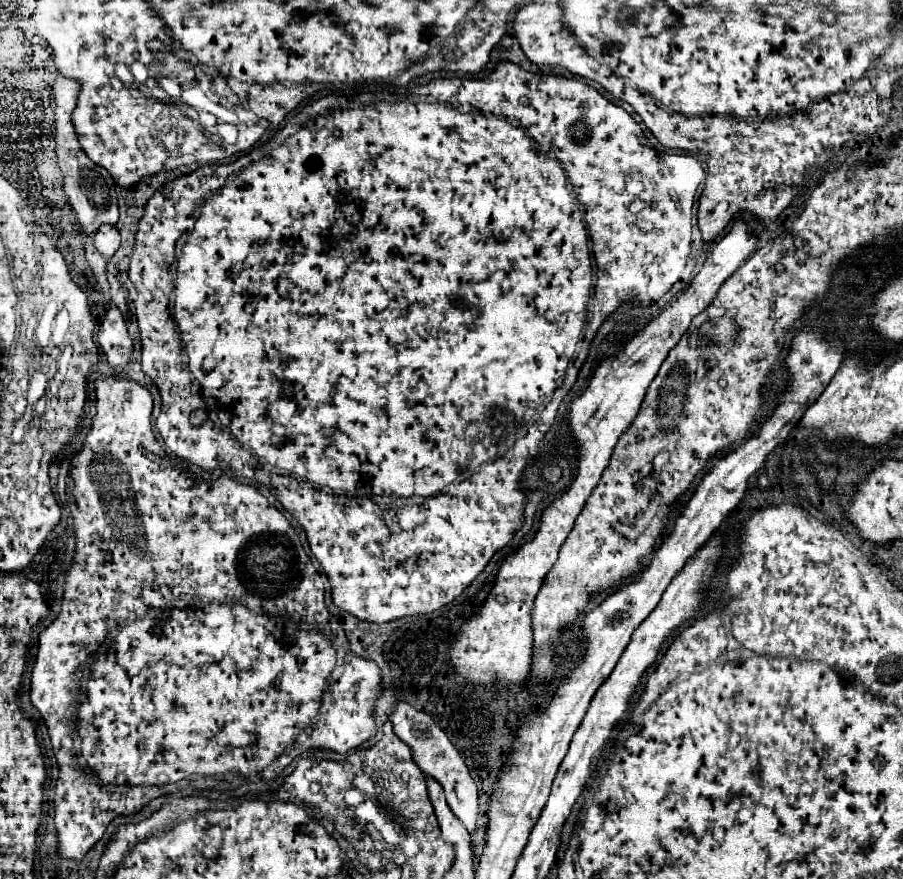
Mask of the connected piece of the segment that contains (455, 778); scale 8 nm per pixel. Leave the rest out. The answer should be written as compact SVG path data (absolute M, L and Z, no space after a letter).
M397 702L393 708L393 714L389 716L395 734L411 748L413 752L413 760L415 764L429 776L433 776L445 790L447 796L447 804L451 808L451 812L465 824L465 828L469 832L475 832L475 820L479 814L479 790L469 774L469 768L465 764L465 760L461 758L461 754L457 752L457 748L449 742L447 734L431 720L429 714L415 710L413 706L405 704L405 702Z

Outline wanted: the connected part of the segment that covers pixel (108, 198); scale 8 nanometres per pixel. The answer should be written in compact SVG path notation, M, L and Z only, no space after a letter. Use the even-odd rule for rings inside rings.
M57 74L53 94L55 94L55 156L57 156L59 170L63 174L63 190L65 190L65 196L69 200L71 208L77 214L81 232L85 236L91 236L103 224L115 226L117 220L119 220L115 182L105 168L97 166L95 162L91 162L87 158L87 154L79 146L75 128L71 124L71 112L75 110L75 102L77 102L77 94L79 94L79 82L71 82L71 80L63 78L61 74Z

